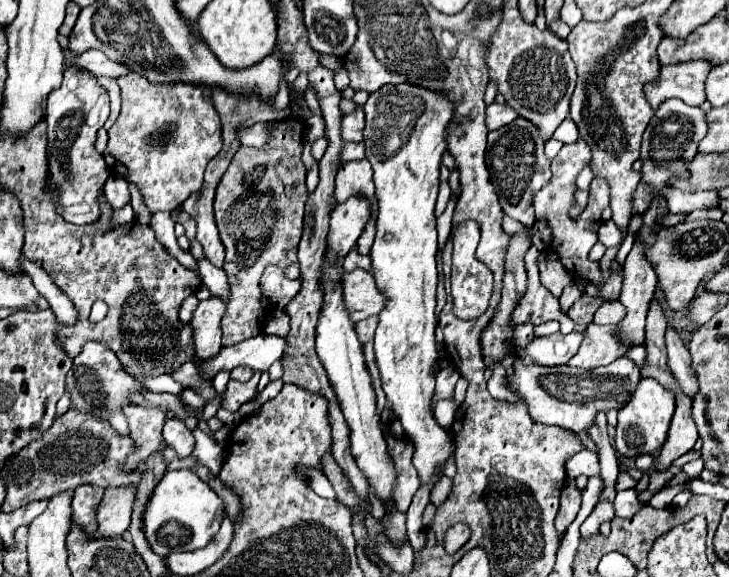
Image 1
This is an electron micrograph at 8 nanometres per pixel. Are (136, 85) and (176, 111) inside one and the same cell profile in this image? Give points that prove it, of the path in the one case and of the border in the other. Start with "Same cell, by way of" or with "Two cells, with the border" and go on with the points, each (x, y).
Same cell, by way of (170, 114)

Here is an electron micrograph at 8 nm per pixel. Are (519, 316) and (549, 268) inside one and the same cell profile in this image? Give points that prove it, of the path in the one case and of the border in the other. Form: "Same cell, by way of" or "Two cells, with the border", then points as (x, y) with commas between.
Two cells, with the border (539, 251), (538, 270), (540, 282), (542, 283), (542, 286), (545, 286), (550, 292), (552, 292), (554, 296), (559, 297)

